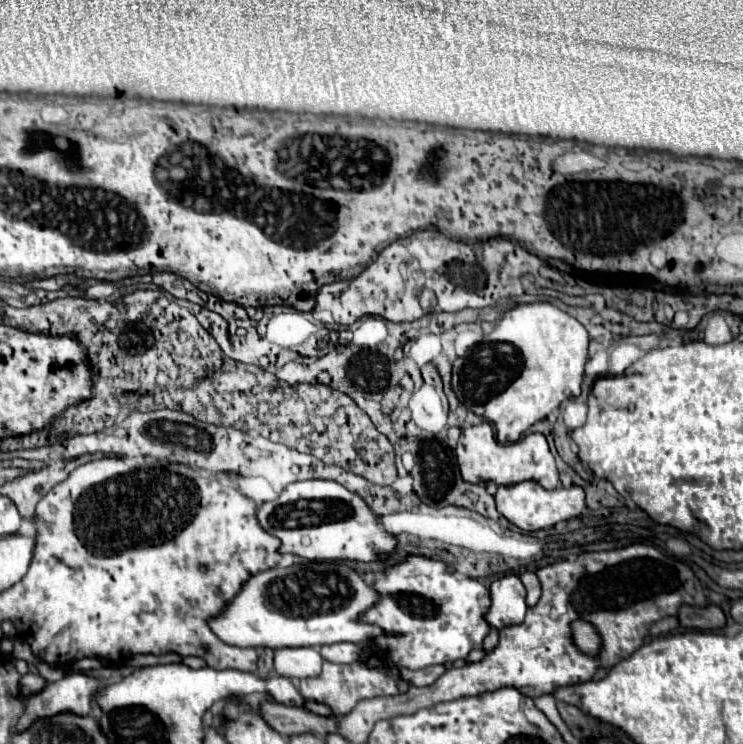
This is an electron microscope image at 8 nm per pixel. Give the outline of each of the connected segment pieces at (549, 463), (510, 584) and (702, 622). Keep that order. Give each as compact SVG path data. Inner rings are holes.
M480 422L476 426L464 426L460 440L456 444L456 458L460 466L460 474L466 482L496 482L498 486L510 486L524 480L536 480L546 490L554 490L560 486L558 468L554 456L548 448L544 434L528 434L518 442L500 444L494 436L490 422Z
M508 574L492 582L490 586L490 612L486 620L490 626L502 630L512 624L522 624L526 616L526 590L518 576Z
M714 604L706 608L682 606L678 612L678 620L682 626L694 628L694 630L720 630L726 624L724 612Z

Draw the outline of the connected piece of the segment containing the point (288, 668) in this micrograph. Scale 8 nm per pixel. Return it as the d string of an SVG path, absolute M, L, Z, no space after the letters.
M278 648L274 656L274 670L278 676L310 678L318 676L324 658L316 648Z

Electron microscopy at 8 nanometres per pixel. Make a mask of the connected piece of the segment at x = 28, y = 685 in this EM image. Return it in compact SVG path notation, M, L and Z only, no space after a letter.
M32 672L24 674L22 680L20 680L20 688L22 688L24 696L28 696L30 692L40 692L44 686L46 686L46 680L38 674L32 674Z

